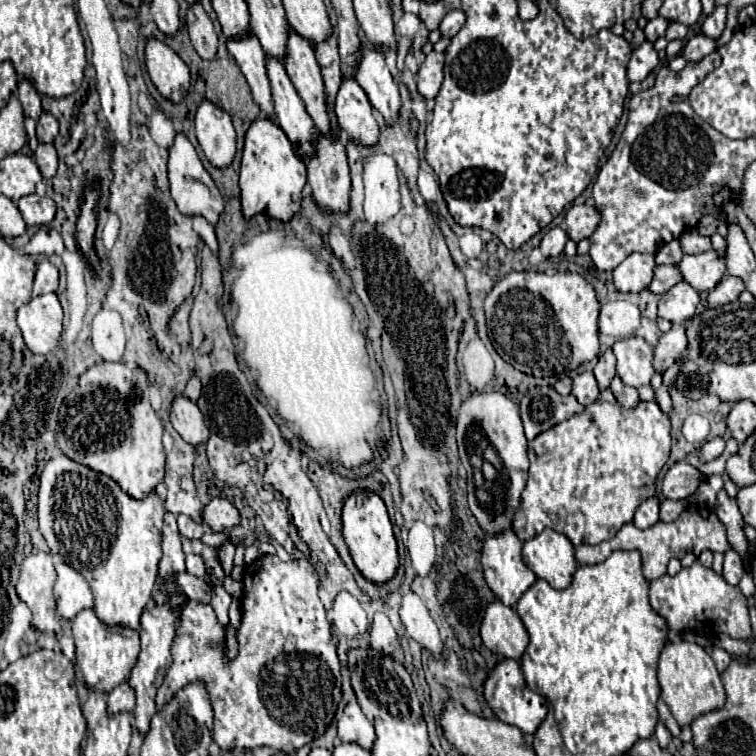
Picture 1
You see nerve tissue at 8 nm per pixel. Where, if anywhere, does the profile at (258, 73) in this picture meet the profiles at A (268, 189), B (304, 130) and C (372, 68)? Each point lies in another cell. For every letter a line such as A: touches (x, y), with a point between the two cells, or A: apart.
A: touches (269, 118)
B: touches (270, 89)
C: apart

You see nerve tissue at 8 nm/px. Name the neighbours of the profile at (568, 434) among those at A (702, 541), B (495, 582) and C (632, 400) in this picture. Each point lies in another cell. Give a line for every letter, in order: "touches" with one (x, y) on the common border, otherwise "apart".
A: touches (607, 539)
B: touches (516, 535)
C: touches (627, 407)

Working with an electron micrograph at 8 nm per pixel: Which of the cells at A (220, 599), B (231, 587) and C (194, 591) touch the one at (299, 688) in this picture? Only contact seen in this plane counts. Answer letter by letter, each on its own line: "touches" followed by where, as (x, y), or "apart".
A: touches (217, 618)
B: touches (242, 590)
C: touches (198, 602)

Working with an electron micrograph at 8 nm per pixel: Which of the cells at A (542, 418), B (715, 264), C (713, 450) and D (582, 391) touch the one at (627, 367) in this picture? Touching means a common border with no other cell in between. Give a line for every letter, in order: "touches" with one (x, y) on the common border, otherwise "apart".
A: apart
B: apart
C: apart
D: apart

